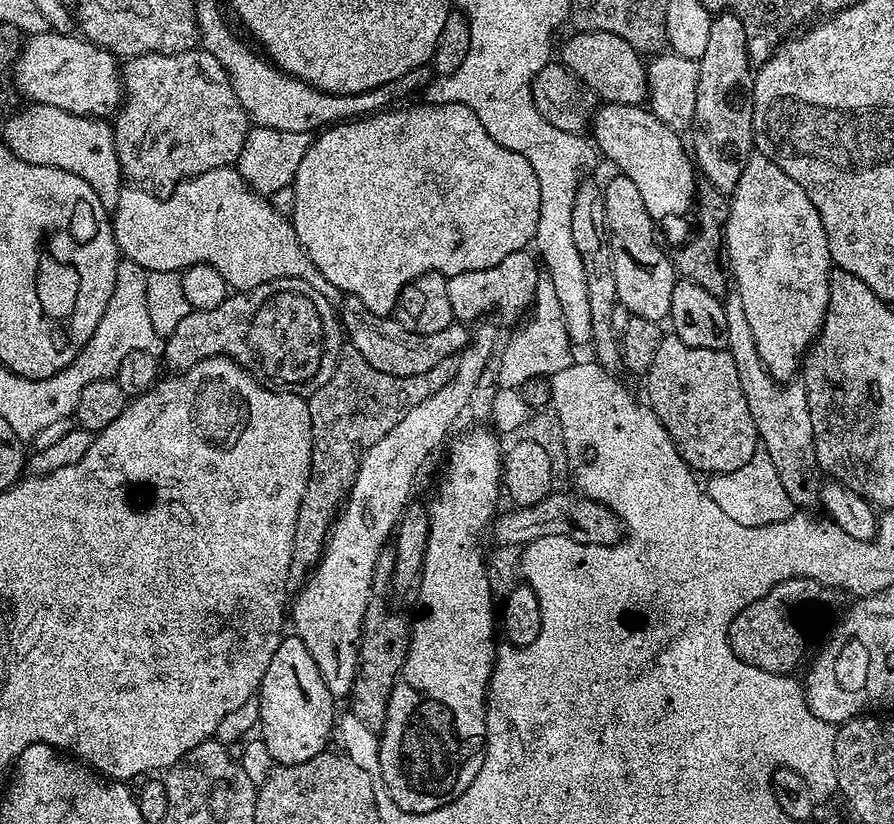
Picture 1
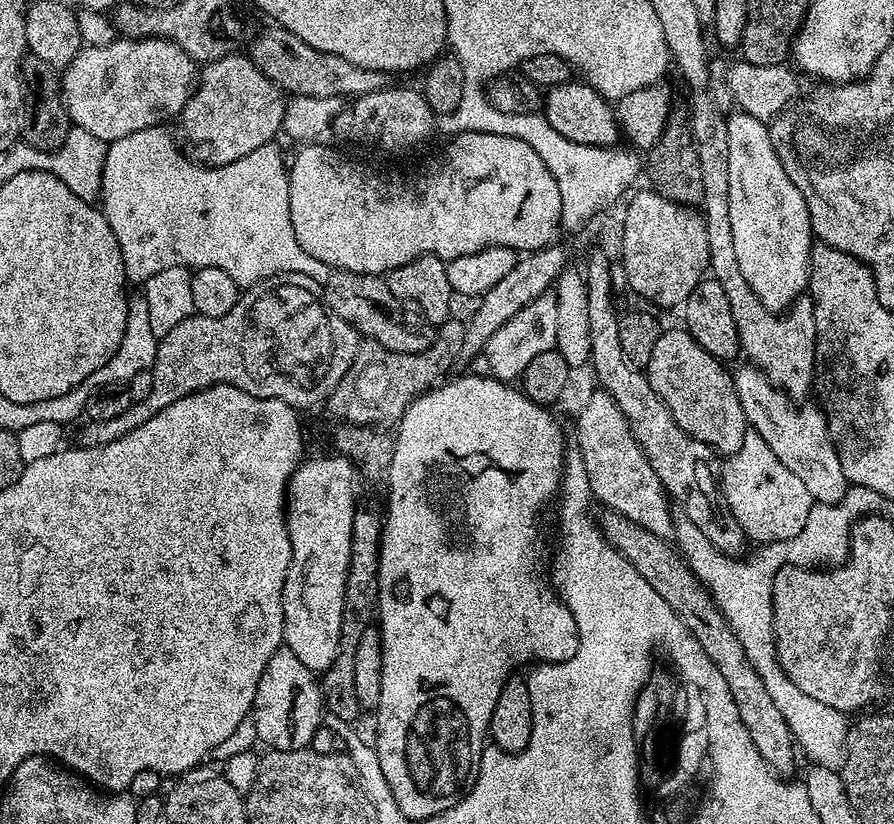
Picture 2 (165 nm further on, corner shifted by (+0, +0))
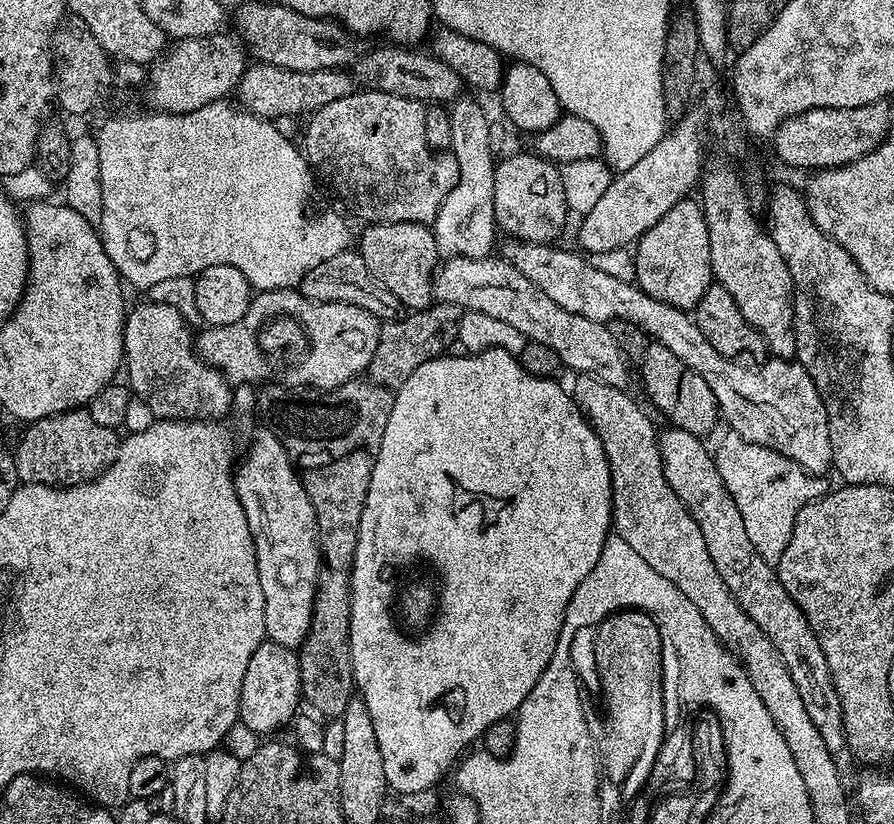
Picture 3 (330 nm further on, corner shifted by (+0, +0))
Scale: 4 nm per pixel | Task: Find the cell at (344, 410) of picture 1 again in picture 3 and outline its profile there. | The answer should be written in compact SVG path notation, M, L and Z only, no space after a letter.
M433 302L426 308L401 315L398 320L381 323L378 346L366 369L372 383L395 390L406 382L406 378L410 378L410 374L414 374L414 370L418 370L418 366L422 366L422 362L445 355L451 349L448 347L457 343L461 315L462 310L457 304Z

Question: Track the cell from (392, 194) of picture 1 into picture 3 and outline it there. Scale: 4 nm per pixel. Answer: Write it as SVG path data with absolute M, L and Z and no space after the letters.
M528 152L508 156L496 165L496 223L503 231L504 228L508 231L509 237L529 240L535 244L547 244L555 241L555 236L563 230L564 223L570 218L570 211L562 186L560 168L543 156Z

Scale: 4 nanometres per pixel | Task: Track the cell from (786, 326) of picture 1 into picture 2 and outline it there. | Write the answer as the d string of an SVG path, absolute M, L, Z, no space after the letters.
M736 110L733 111L733 113L733 116L729 115L727 117L728 125L726 126L726 134L728 135L728 153L730 154L730 162L728 163L728 185L730 186L730 234L734 234L734 258L738 258L738 270L742 270L742 278L746 278L746 282L750 286L750 290L752 290L758 298L758 302L760 302L766 310L779 314L791 308L792 303L802 295L808 286L808 258L812 253L814 243L810 214L806 210L806 202L802 198L802 194L794 186L794 182L790 182L790 178L786 178L786 170L782 170L782 162L778 158L778 154L774 154L774 146L768 133L769 125L765 123L765 121L754 118L745 112Z

